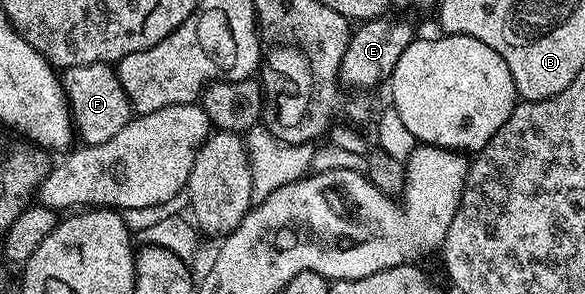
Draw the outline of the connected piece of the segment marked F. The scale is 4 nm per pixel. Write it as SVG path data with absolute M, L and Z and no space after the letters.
M110 63L70 66L64 71L63 85L76 137L86 146L110 140L134 117L135 111L129 105L129 97L123 92L117 71Z

